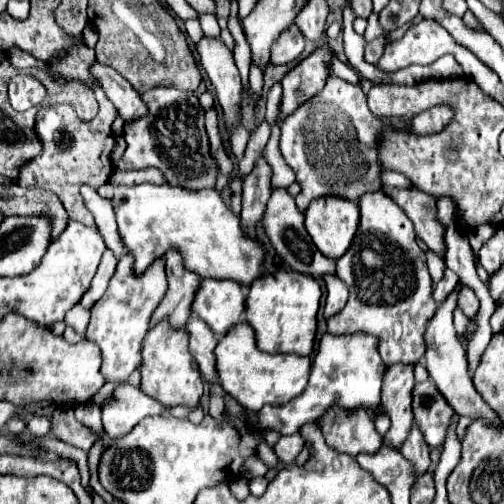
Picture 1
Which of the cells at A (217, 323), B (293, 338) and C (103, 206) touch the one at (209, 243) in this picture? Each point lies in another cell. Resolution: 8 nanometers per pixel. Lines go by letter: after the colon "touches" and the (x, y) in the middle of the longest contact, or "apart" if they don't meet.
A: touches (220, 278)
B: touches (256, 277)
C: touches (116, 224)

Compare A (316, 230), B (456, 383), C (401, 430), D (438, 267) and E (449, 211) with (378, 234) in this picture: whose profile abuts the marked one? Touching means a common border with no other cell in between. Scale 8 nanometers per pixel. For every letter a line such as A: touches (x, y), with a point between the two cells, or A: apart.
A: touches (355, 232)
B: touches (424, 333)
C: touches (401, 363)
D: touches (428, 269)
E: apart

